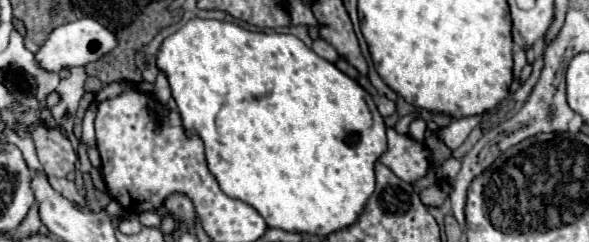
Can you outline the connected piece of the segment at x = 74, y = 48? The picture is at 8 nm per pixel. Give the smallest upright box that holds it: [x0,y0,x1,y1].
[34,18,116,72]

